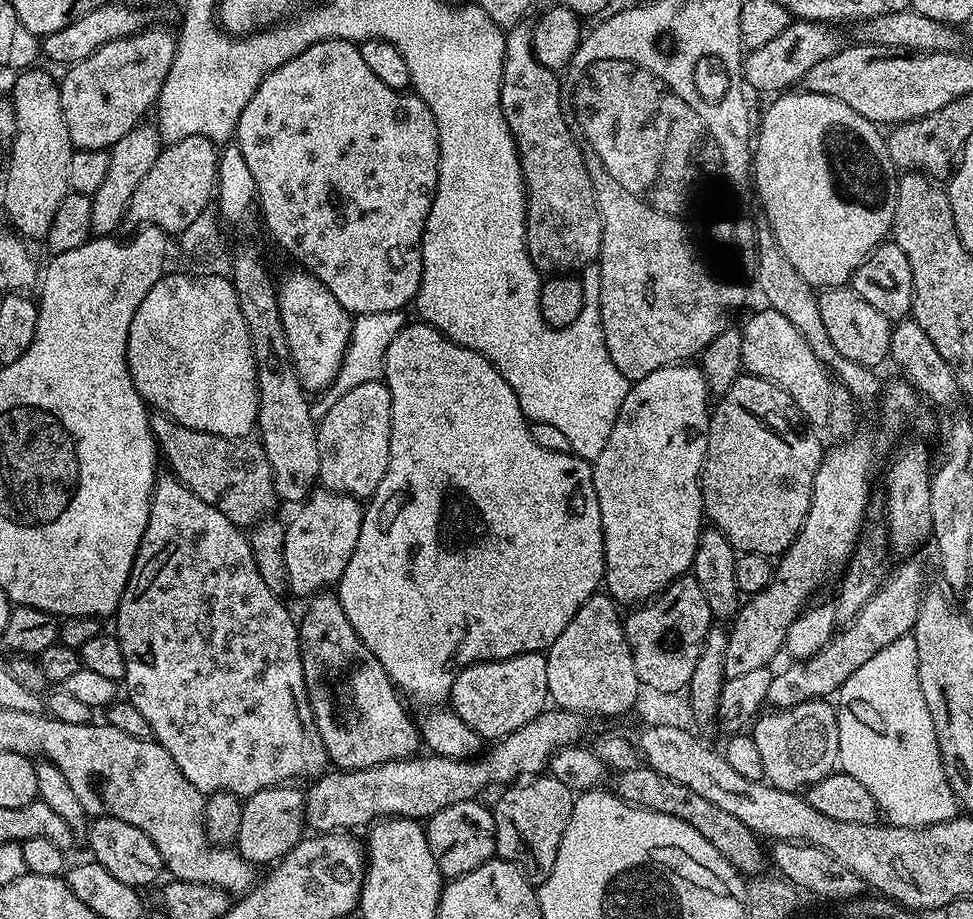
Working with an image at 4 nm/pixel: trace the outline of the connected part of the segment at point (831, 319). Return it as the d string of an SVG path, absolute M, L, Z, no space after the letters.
M851 286L842 288L826 288L819 293L822 323L830 334L830 342L838 349L838 354L846 354L854 362L875 369L876 364L889 359L890 338L894 327L893 321L887 320L862 294L858 294Z

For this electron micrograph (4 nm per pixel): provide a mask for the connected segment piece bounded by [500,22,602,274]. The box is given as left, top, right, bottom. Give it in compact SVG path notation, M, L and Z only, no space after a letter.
M527 23L513 24L504 37L504 65L502 66L502 114L516 143L520 169L524 175L524 191L528 194L526 206L526 246L536 271L541 274L576 274L597 263L602 246L602 218L596 205L594 186L586 170L580 144L570 126L564 121L560 101L562 80L536 60L532 49L532 30Z

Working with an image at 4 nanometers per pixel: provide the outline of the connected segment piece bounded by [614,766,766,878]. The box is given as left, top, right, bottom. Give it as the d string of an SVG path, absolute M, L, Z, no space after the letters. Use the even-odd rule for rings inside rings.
M647 766L616 772L614 778L615 795L625 804L654 810L658 814L670 814L670 818L678 818L694 826L694 830L698 830L698 834L702 834L702 838L706 838L706 842L710 842L710 846L714 846L714 850L718 850L718 854L722 854L722 858L726 858L726 862L733 864L737 872L745 877L755 878L765 871L766 852L765 849L764 852L760 849L761 841L756 833L738 822L734 814L726 814L726 810L721 810L719 806L714 806L714 802L700 797L695 790L690 790L690 786L682 786L682 782L674 782L674 778L666 778L658 774L658 770Z

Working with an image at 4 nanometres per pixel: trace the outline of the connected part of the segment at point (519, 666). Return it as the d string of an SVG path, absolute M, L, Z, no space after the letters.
M523 652L505 660L484 660L461 668L452 683L450 708L467 728L480 735L481 741L495 742L538 718L549 700L545 653Z

